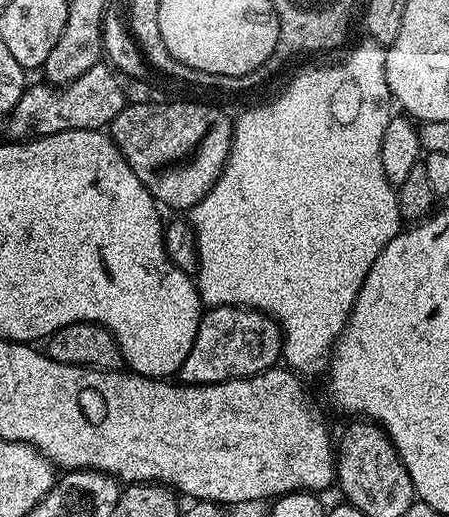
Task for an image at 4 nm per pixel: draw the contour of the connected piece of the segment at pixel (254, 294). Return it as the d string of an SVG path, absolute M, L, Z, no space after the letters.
M364 40L349 55L345 62L338 66L329 66L326 70L309 70L301 74L274 102L266 106L253 106L241 115L236 115L233 124L233 143L225 161L223 172L215 180L215 184L203 196L199 204L188 211L187 221L197 234L197 272L195 281L202 303L206 307L243 306L247 310L259 310L274 318L281 328L281 352L283 362L294 372L313 370L317 362L324 363L332 351L337 338L347 324L349 314L353 310L355 300L363 288L363 280L367 280L367 272L371 272L371 264L387 248L387 244L403 229L403 219L397 203L397 192L394 183L387 180L387 172L383 172L383 132L387 132L387 124L395 116L392 105L381 106L390 97L385 71L386 47L372 40Z

